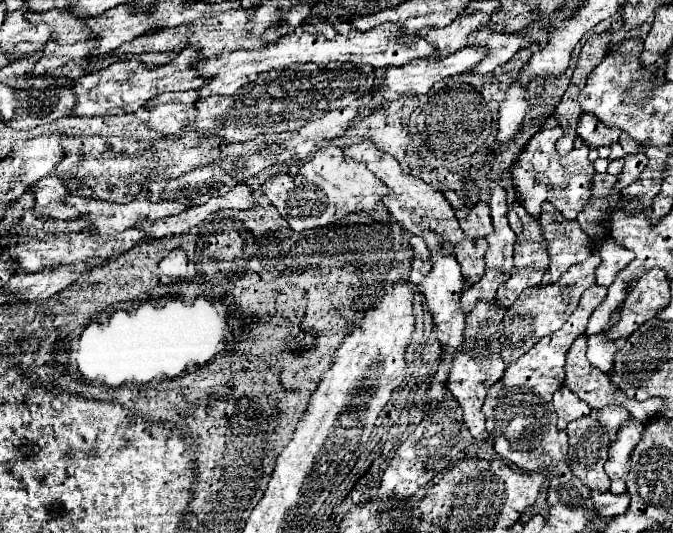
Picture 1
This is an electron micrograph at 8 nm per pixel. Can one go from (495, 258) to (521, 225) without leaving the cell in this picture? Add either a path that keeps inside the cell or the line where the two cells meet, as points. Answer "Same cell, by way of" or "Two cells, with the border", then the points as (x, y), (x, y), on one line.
Two cells, with the border (510, 208), (507, 218), (512, 231), (516, 234), (513, 254), (515, 268)

